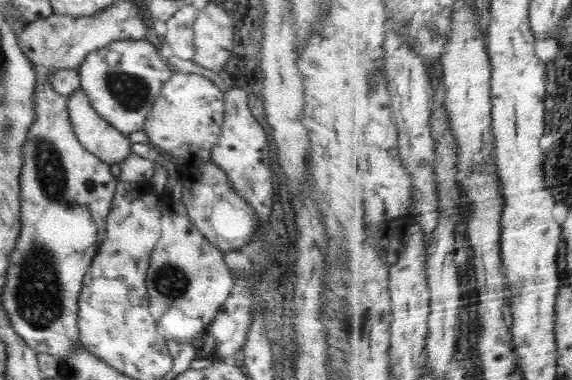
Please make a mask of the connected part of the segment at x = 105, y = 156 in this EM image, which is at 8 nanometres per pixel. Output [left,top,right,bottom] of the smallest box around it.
[67,88,132,164]

